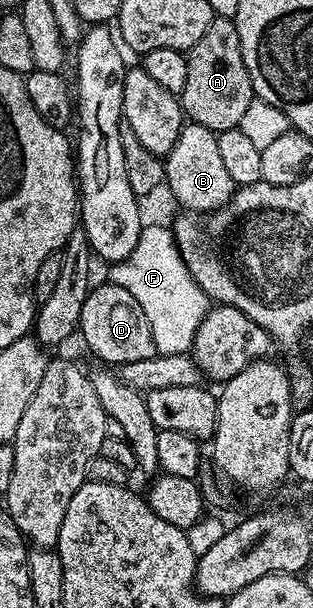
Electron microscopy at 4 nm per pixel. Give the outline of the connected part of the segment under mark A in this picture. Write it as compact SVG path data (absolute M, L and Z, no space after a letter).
M214 16L207 31L203 31L203 39L188 49L187 83L183 83L179 100L184 116L194 125L207 127L216 134L240 126L255 94L247 63L243 63L236 20Z

